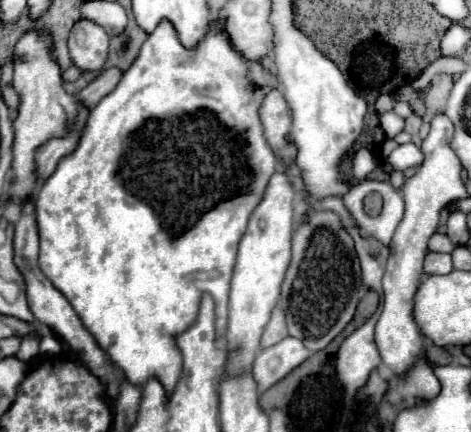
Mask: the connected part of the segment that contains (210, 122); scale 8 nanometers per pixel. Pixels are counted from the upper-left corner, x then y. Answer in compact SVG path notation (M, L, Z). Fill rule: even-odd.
M162 20L158 24L158 28L144 42L144 46L142 46L138 58L134 60L134 64L122 74L116 88L108 96L104 96L96 104L96 108L88 114L88 120L86 120L84 130L80 132L80 140L78 140L76 150L72 154L64 156L58 162L54 174L36 192L34 210L36 210L36 226L38 226L38 236L40 236L40 260L38 260L40 270L56 286L56 290L60 290L64 294L64 298L68 298L70 306L76 310L76 314L80 316L80 320L84 322L88 332L96 338L100 348L124 372L124 378L128 378L128 382L136 382L136 386L144 386L144 382L148 382L148 378L156 378L164 386L164 392L168 396L172 394L176 382L182 376L182 352L180 352L180 348L176 344L176 336L182 334L188 326L192 326L196 322L198 308L200 308L200 298L202 298L204 292L212 294L214 304L216 304L216 338L220 340L224 336L224 332L226 332L228 290L230 290L232 270L234 270L234 262L236 262L238 242L240 242L240 238L242 238L242 234L244 234L244 230L248 226L250 214L254 212L254 208L262 200L262 194L264 194L264 188L266 188L270 176L278 170L278 160L276 160L272 148L268 146L268 142L266 142L266 138L262 134L262 124L260 124L260 118L258 118L258 108L260 108L264 96L272 88L280 88L278 78L274 74L266 72L262 66L258 66L254 62L248 62L238 52L234 52L230 48L228 34L224 34L224 32L218 32L214 36L210 34L198 44L196 50L186 50L180 44L172 24L168 20ZM204 106L208 106L208 110L216 110L216 118L220 118L220 122L224 122L224 126L232 126L232 130L244 130L244 138L248 138L248 158L252 158L252 170L256 170L256 182L252 182L252 190L248 190L248 194L240 194L240 198L232 198L232 202L224 202L224 206L216 206L216 204L226 200L232 194L238 194L246 186L250 170L242 164L240 148L232 140L232 134L222 124L218 124L214 114L206 112ZM188 110L198 110L198 112L194 112L192 116L176 118L176 114L188 114ZM168 138L172 138L172 158L182 158L180 160L182 168L178 168L178 162L176 162L176 168L168 166L168 164L166 164L166 168L156 168L156 166L160 166L160 154L164 154L164 150L168 150Z

